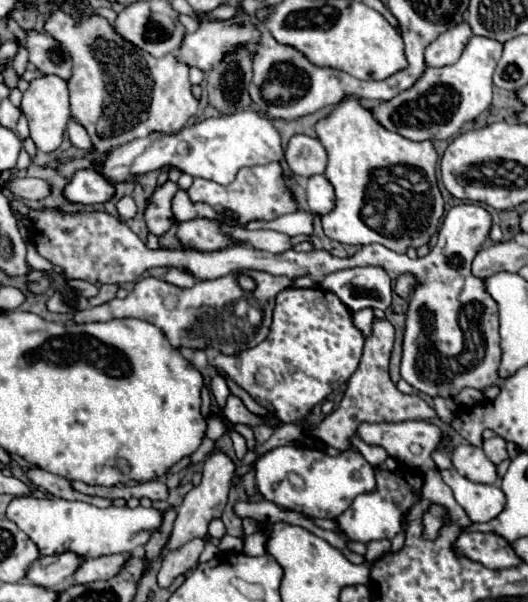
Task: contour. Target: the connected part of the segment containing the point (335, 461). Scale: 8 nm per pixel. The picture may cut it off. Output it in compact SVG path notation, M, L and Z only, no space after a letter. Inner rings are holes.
M279 446L261 456L255 464L255 484L265 500L275 502L281 508L301 512L309 518L337 518L355 496L361 492L373 492L375 476L373 466L357 452L345 450L339 456L329 456L321 450L307 450L301 446ZM295 470L305 480L305 490L293 490L287 482L287 472Z

